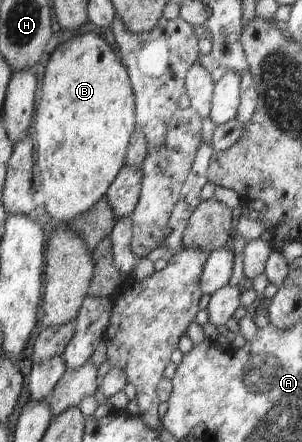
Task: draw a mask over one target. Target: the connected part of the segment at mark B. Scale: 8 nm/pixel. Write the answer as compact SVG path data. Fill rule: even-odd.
M79 31L58 45L46 64L40 94L33 133L36 137L35 162L45 196L41 212L47 212L47 218L54 225L69 224L107 194L108 187L125 165L129 140L137 126L135 94L119 55L94 31Z

